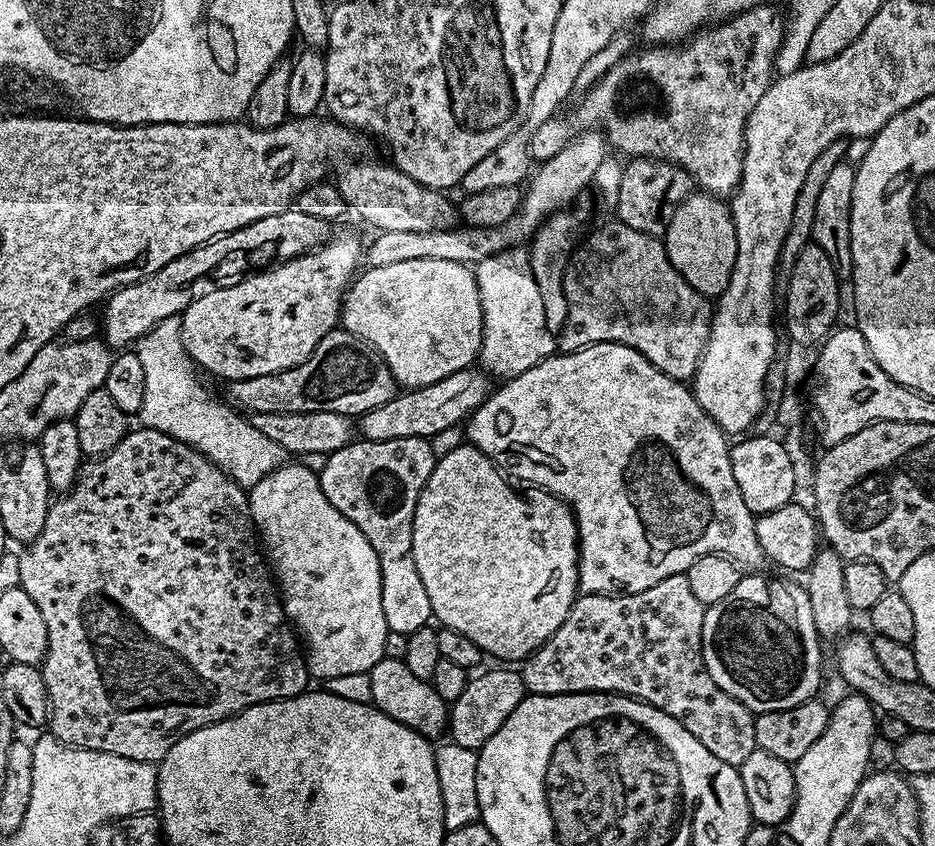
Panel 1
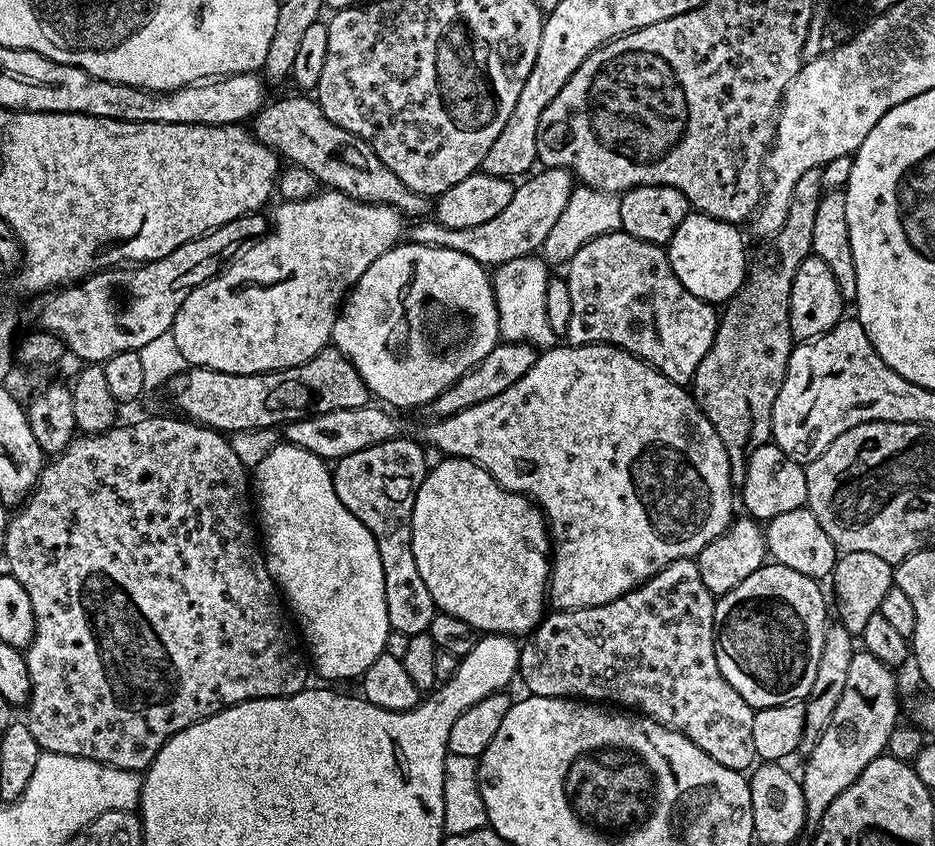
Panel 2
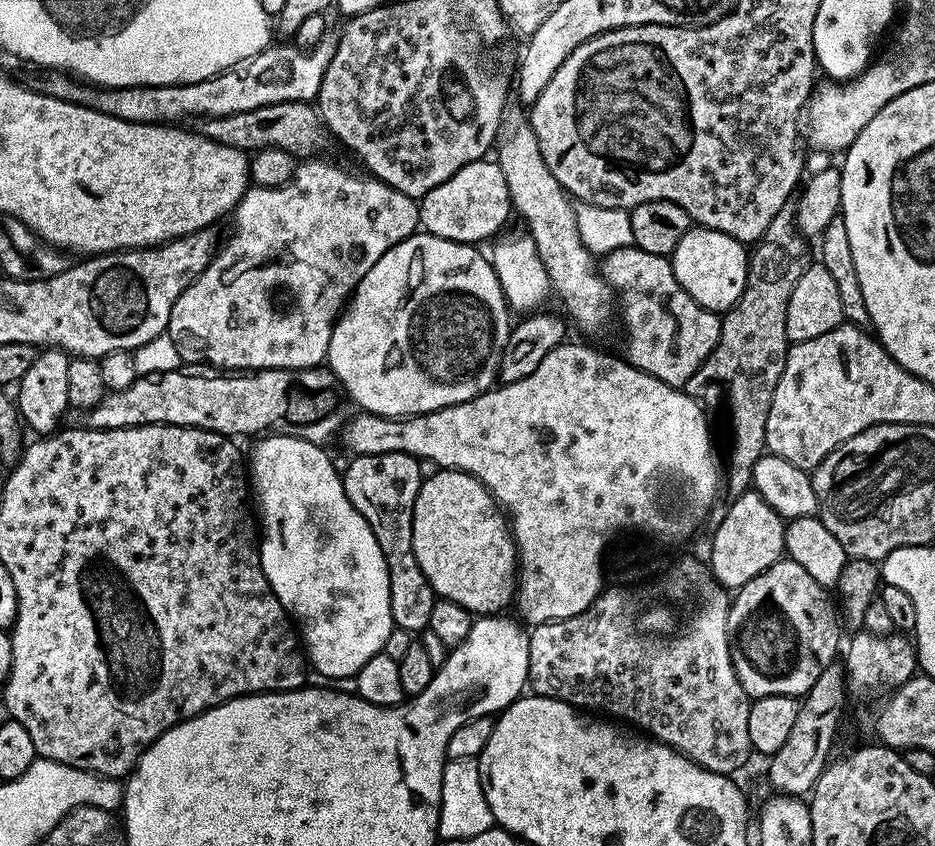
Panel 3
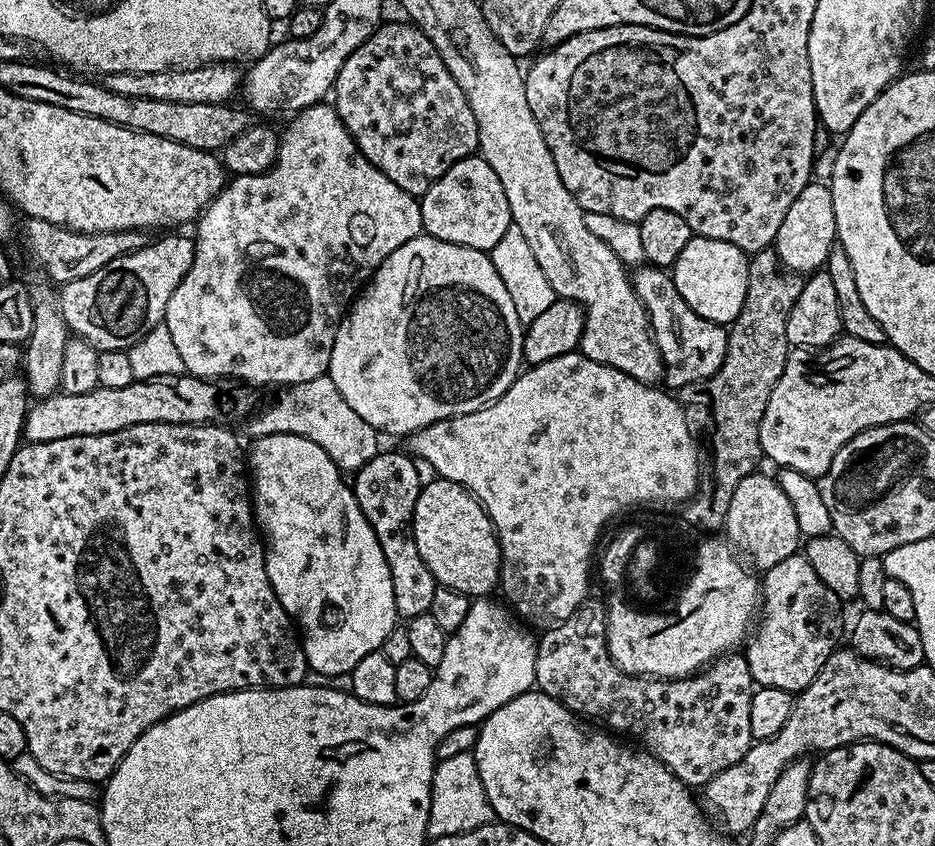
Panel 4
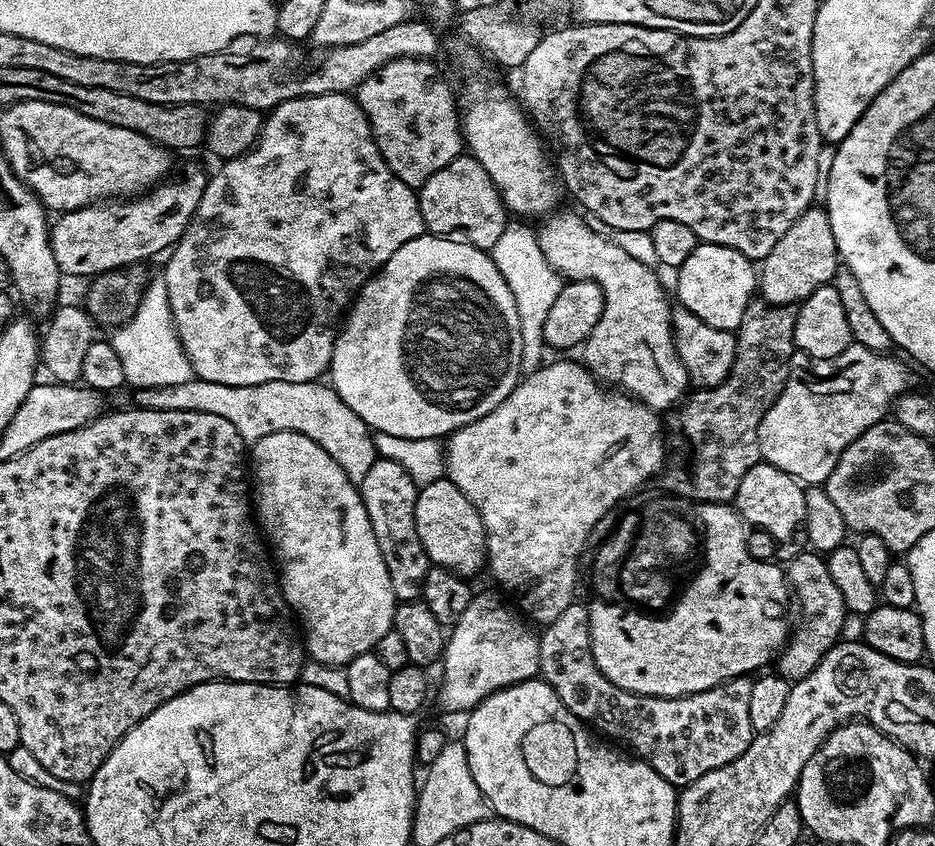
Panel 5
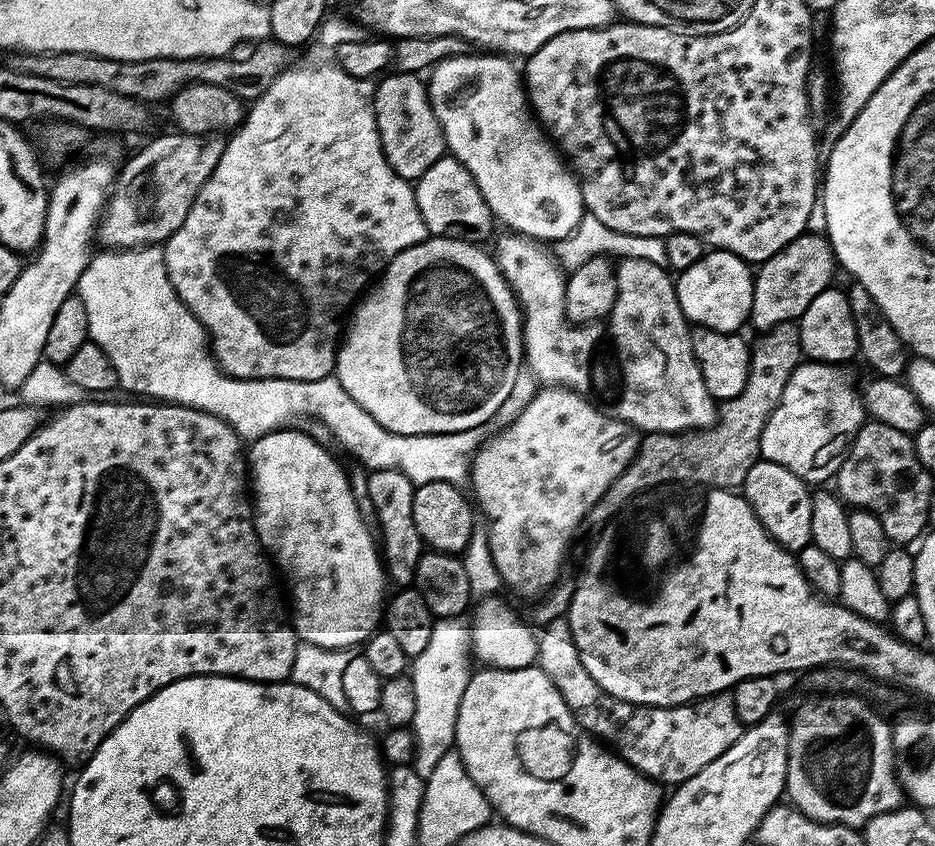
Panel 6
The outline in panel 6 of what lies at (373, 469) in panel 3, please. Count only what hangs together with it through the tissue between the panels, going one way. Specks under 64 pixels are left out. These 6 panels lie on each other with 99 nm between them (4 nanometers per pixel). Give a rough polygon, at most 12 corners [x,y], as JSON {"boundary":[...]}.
{"boundary":[[398,470],[367,473],[386,576],[416,579],[426,551],[416,488]]}

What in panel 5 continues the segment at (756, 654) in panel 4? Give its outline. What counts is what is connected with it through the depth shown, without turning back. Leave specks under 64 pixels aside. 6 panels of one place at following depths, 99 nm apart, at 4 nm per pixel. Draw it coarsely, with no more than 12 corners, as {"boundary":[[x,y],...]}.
{"boundary":[[797,551],[787,583],[800,603],[779,675],[806,678],[850,616],[827,559]]}

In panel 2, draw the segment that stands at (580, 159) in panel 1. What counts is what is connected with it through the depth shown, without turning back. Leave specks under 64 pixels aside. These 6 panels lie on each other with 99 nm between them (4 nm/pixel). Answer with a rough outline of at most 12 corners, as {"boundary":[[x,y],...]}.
{"boundary":[[544,168],[513,187],[498,218],[447,228],[420,218],[414,244],[485,266],[541,251],[574,177]]}

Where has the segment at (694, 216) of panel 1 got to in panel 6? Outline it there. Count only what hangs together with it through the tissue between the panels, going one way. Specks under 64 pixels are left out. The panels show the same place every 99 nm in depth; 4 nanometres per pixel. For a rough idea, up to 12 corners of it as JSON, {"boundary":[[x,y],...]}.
{"boundary":[[705,251],[675,277],[689,325],[739,333],[754,272]]}

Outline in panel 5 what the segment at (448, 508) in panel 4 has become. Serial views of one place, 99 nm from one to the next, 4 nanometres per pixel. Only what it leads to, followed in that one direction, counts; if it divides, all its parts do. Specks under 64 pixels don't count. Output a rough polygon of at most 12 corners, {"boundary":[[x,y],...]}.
{"boundary":[[441,478],[419,489],[418,538],[435,567],[485,567],[482,518]]}

